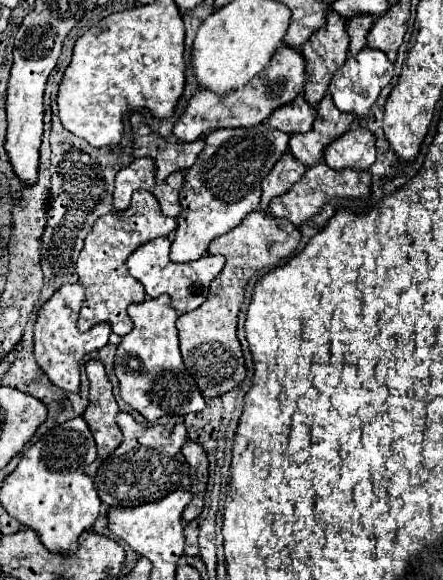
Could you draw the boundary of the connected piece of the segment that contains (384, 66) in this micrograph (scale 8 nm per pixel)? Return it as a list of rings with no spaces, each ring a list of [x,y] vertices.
[[[367,46],[359,54],[349,56],[341,66],[341,70],[333,74],[329,94],[333,96],[333,102],[341,112],[355,112],[359,118],[363,118],[377,100],[381,88],[387,86],[391,78],[393,78],[393,64],[387,60],[385,54],[381,54],[381,50],[373,50]]]

